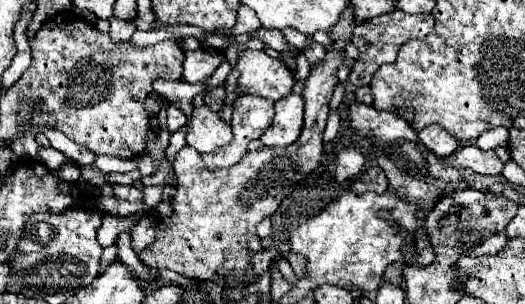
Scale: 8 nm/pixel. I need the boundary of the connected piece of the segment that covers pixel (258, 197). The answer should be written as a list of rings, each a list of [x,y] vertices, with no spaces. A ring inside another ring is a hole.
[[[353,16],[353,18],[349,18],[349,20],[343,18],[343,22],[339,22],[339,26],[335,26],[335,34],[339,34],[339,42],[335,42],[335,40],[331,38],[331,42],[333,42],[333,46],[335,46],[335,52],[327,52],[327,58],[325,58],[321,64],[313,66],[309,78],[305,80],[305,90],[303,90],[303,98],[305,98],[305,124],[303,124],[303,132],[299,134],[299,138],[297,138],[291,146],[287,146],[287,148],[261,148],[259,152],[247,152],[247,154],[245,154],[235,166],[231,166],[231,168],[223,168],[223,170],[213,170],[213,172],[207,170],[207,168],[203,166],[199,152],[191,150],[189,146],[185,146],[185,148],[181,148],[181,150],[177,152],[175,162],[173,162],[173,168],[175,168],[175,174],[177,174],[179,186],[177,186],[177,194],[175,194],[175,198],[173,198],[173,202],[171,202],[171,204],[173,204],[173,216],[169,216],[169,218],[165,218],[165,220],[159,222],[155,242],[149,244],[145,250],[141,250],[139,258],[141,258],[145,264],[149,264],[151,268],[155,268],[155,266],[157,266],[157,268],[167,268],[167,270],[173,270],[173,272],[177,272],[177,274],[183,274],[183,276],[187,276],[187,278],[195,278],[195,280],[221,280],[221,278],[225,278],[225,280],[227,280],[227,286],[233,286],[233,284],[239,282],[239,280],[245,280],[245,282],[257,282],[257,280],[259,280],[259,274],[253,270],[253,264],[251,264],[253,254],[263,250],[263,244],[261,244],[261,240],[259,240],[257,234],[255,234],[255,226],[257,226],[263,218],[271,216],[271,214],[279,208],[281,200],[287,198],[287,196],[293,192],[293,188],[295,188],[295,186],[297,186],[297,184],[299,184],[299,182],[301,182],[301,180],[303,180],[313,168],[317,168],[317,164],[319,164],[319,160],[321,160],[321,152],[323,152],[323,130],[325,130],[325,122],[327,122],[327,112],[329,112],[329,102],[331,102],[333,86],[337,84],[337,76],[335,76],[335,72],[337,72],[339,66],[343,66],[343,62],[341,62],[343,44],[351,40],[351,30],[353,30],[355,24],[357,24],[357,22],[355,22],[355,16]]]

